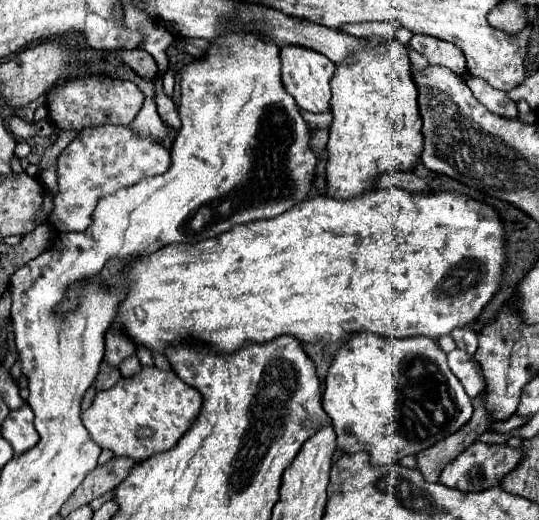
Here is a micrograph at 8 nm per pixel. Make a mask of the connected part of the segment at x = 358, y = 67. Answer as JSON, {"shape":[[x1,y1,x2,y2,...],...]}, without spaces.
{"shape":[[366,37,362,49,354,53,334,69,332,85,332,125,328,151,328,195,348,199,372,189,374,179,388,171,410,171,422,153,422,119,418,109,418,89,412,79,412,61,406,45,386,37]]}

